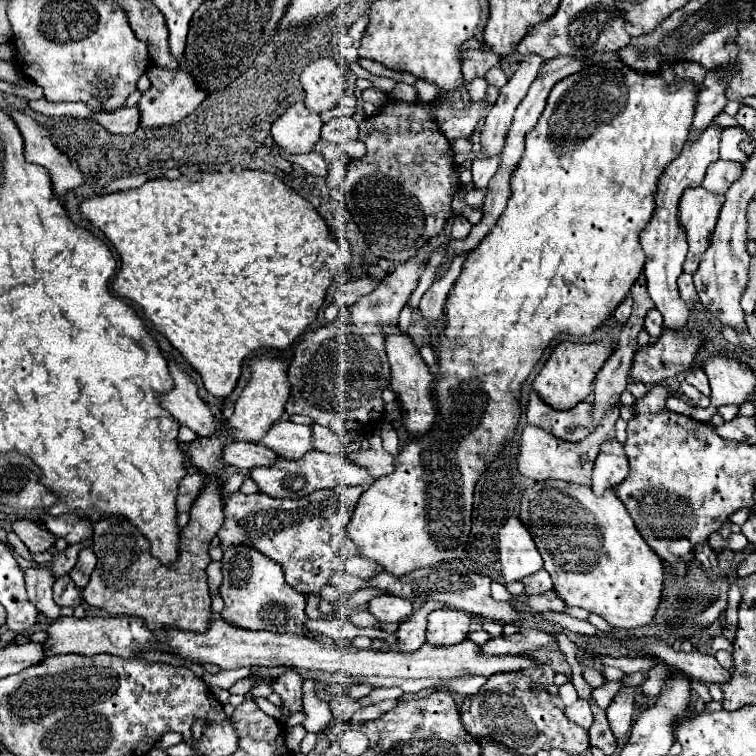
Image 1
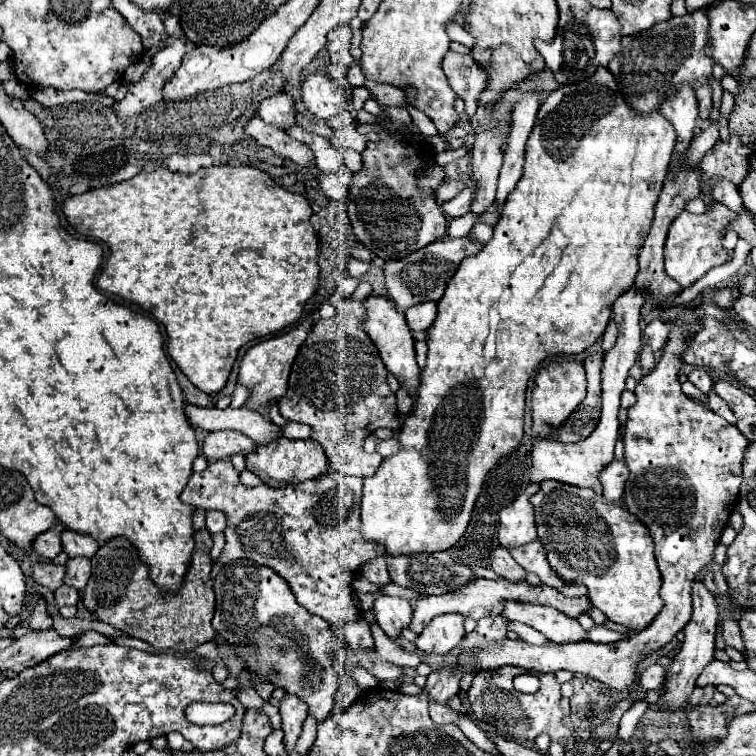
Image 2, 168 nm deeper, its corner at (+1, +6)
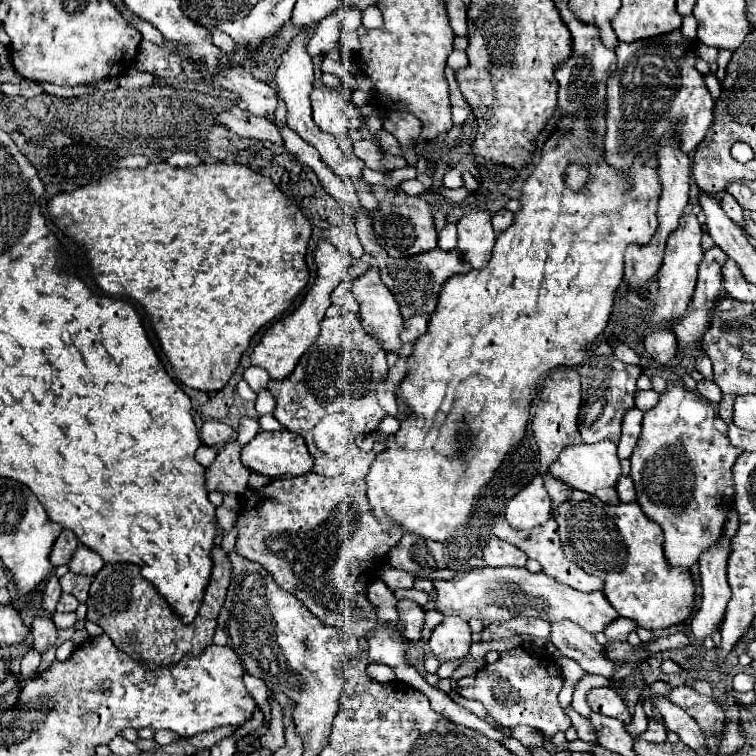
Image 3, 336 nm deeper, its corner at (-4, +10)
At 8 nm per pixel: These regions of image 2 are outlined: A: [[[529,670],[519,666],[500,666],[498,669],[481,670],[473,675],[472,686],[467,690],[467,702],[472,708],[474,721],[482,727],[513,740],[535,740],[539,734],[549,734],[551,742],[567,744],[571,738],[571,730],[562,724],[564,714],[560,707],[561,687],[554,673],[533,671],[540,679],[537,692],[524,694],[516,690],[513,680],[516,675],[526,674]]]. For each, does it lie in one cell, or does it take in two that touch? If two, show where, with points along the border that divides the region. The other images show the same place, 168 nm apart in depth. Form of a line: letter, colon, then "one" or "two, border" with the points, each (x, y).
A: one

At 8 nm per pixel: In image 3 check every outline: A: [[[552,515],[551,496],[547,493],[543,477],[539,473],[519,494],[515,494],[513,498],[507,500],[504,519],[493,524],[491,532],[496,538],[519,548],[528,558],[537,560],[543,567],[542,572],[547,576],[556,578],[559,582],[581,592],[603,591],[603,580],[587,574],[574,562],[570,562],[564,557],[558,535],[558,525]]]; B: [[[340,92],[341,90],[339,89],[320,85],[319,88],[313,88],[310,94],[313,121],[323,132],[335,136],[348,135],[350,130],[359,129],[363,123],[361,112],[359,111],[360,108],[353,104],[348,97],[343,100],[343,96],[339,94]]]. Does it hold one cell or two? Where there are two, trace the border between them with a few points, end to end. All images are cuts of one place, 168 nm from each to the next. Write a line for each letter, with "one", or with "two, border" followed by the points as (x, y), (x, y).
A: two, border (551, 517), (538, 526), (535, 525), (531, 529), (523, 530), (513, 528), (504, 518)
B: one

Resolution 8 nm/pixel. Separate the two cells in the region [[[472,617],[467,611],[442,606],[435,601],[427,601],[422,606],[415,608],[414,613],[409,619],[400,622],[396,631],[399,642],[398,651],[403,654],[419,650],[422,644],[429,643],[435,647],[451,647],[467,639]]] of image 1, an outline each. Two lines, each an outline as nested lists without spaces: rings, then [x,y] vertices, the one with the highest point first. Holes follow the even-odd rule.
[[[427,601],[422,606],[415,608],[409,619],[400,622],[396,631],[399,642],[398,651],[403,654],[419,650],[422,644],[426,644],[426,625],[431,611],[443,607],[435,601]]]
[[[444,605],[430,612],[426,625],[426,643],[451,647],[467,639],[472,617],[467,611]]]

